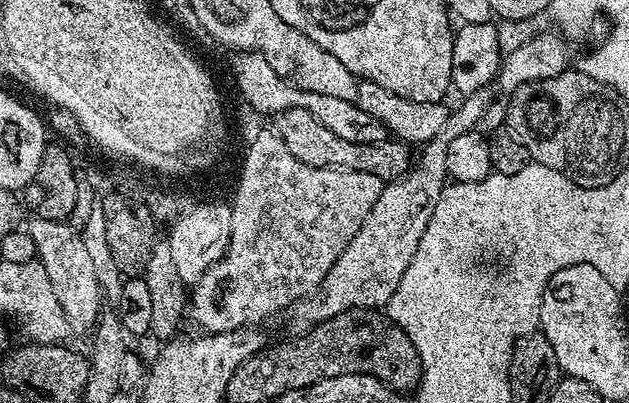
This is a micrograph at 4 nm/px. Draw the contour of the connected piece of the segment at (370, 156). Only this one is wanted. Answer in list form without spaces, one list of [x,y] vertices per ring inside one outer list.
[[[288,109],[275,118],[275,132],[280,134],[282,143],[302,163],[327,169],[345,169],[378,175],[385,183],[398,179],[412,167],[414,153],[404,142],[395,139],[385,139],[378,143],[349,143],[346,139],[338,139],[334,131],[329,131],[310,115],[305,109]]]

